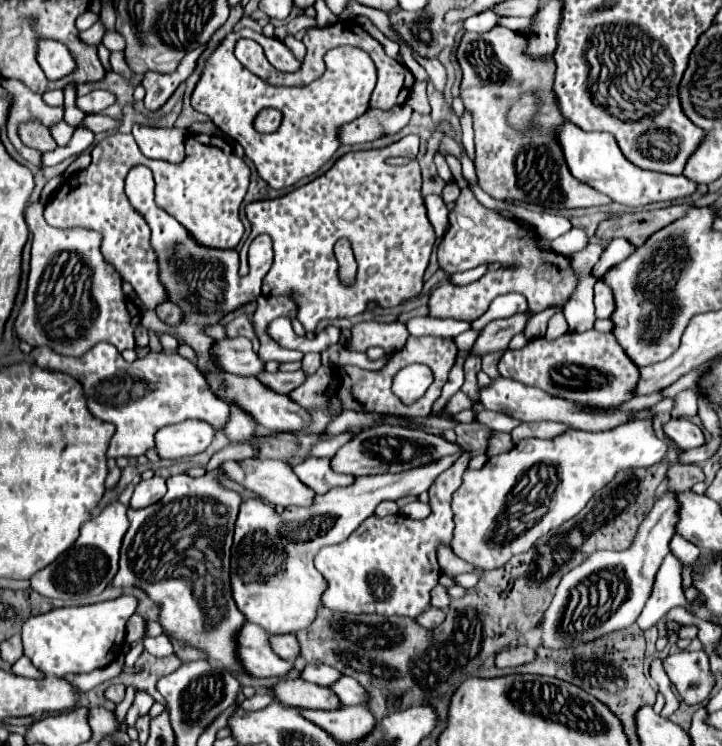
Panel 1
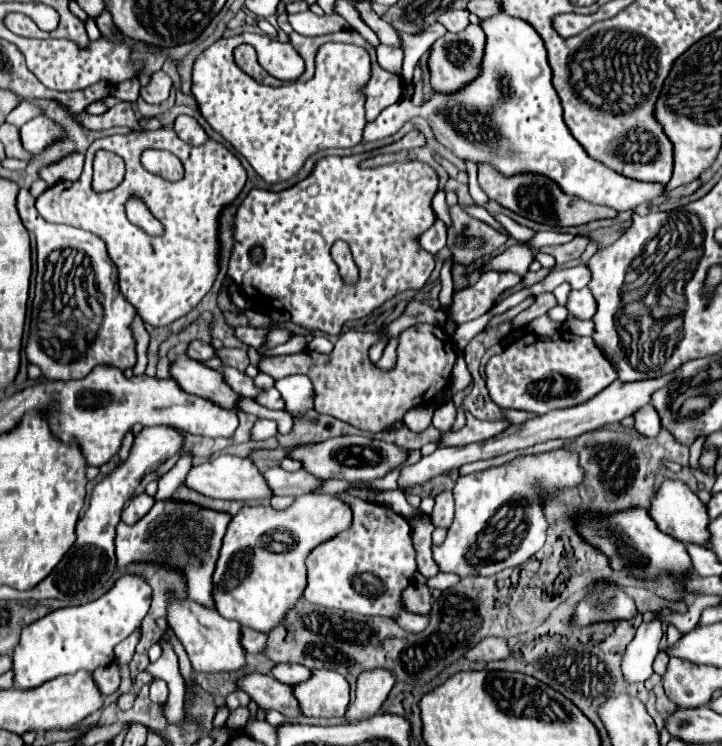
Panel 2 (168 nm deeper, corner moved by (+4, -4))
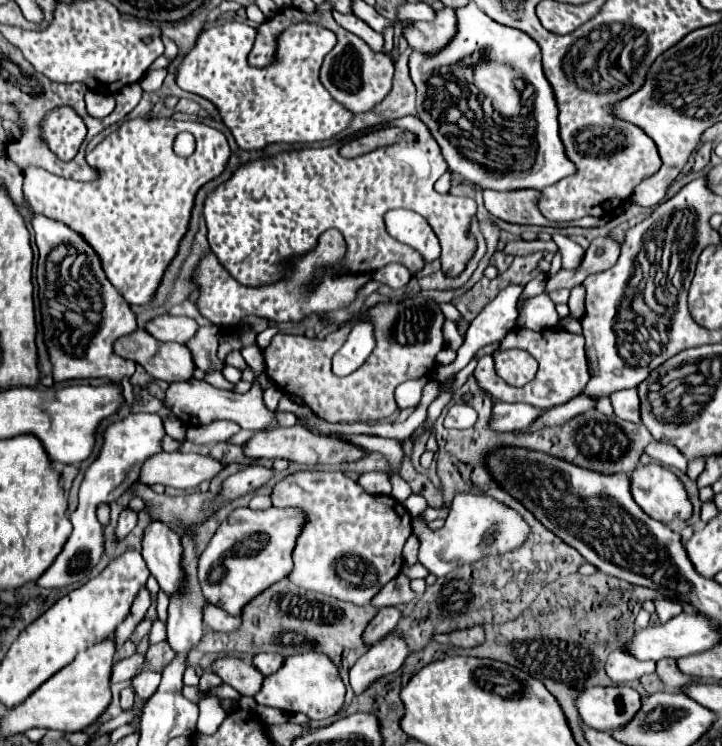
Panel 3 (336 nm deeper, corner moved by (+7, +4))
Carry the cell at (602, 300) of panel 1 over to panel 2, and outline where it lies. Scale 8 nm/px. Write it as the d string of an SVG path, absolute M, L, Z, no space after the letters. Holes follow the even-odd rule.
M588 289L572 291L572 293L568 295L566 309L570 311L572 317L578 317L578 319L590 319L590 317L596 313L596 301L594 301L594 297L590 295Z

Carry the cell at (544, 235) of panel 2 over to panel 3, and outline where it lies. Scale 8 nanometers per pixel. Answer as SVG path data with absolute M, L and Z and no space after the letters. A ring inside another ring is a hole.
M555 233L551 237L553 237L553 241L557 243L557 247L559 247L561 252L562 268L573 269L573 267L579 267L585 251L577 243L573 243L569 237L565 237L565 235Z

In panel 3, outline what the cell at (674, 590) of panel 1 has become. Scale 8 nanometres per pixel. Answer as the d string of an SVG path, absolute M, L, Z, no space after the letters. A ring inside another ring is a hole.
M619 647L609 655L605 671L615 683L625 683L625 681L641 679L647 673L655 673L655 663L641 661L635 655L629 655L623 647Z

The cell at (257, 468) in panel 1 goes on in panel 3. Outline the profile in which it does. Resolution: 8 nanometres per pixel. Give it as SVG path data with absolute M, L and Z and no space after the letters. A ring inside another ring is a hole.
M161 451L159 455L153 455L153 459L145 461L139 479L145 485L161 483L165 487L191 489L199 487L203 481L211 481L225 467L227 463L217 461L211 455Z

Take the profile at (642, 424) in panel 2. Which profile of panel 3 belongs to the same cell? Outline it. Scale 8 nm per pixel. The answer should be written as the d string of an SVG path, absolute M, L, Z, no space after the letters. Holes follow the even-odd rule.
M627 389L627 391L617 391L611 395L611 403L615 409L615 415L631 421L631 423L641 423L641 407L639 407L639 395L637 389Z

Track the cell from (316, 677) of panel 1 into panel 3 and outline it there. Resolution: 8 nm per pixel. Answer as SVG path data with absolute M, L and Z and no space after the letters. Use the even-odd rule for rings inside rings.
M261 653L261 655L253 657L253 663L257 665L257 669L263 675L273 675L273 673L277 673L283 667L285 657L277 655L277 653Z

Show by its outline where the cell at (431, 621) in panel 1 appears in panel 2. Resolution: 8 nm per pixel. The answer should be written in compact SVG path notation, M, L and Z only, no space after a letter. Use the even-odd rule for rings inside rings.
M400 611L400 615L396 617L396 623L408 633L420 633L428 627L428 617L416 615L416 613L410 613L410 611Z

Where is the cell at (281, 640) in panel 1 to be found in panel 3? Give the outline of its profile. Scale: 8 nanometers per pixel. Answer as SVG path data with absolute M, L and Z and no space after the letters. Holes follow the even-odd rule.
M207 603L203 607L203 623L217 633L233 633L241 627L241 617L233 617L227 611L221 611L219 607Z

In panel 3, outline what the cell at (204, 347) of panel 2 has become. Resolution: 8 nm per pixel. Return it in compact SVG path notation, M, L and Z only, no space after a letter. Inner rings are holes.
M163 315L147 323L147 331L159 341L175 341L185 345L197 333L197 323L189 317Z

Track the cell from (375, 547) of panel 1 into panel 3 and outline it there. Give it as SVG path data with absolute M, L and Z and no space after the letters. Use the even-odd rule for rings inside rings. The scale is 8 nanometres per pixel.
M301 471L279 481L273 487L271 499L275 507L307 507L309 511L309 521L293 551L295 569L293 575L289 575L289 581L297 587L349 601L353 605L367 605L385 583L401 573L401 549L411 535L411 515L391 495L371 495L341 471Z

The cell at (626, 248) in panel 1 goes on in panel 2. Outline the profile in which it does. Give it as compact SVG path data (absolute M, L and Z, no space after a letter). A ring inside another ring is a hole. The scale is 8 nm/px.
M584 265L566 269L566 275L568 275L568 283L572 285L572 289L582 289L582 287L586 287L588 281L590 281L590 271L588 271Z

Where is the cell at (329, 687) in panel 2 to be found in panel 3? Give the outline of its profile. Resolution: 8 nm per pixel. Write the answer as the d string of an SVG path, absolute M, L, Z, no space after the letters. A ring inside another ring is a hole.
M309 651L303 655L291 655L285 659L285 667L277 671L277 675L265 677L261 691L255 695L259 705L277 707L285 713L301 711L309 719L329 719L339 713L345 699L345 683L333 665L333 661L325 653Z

